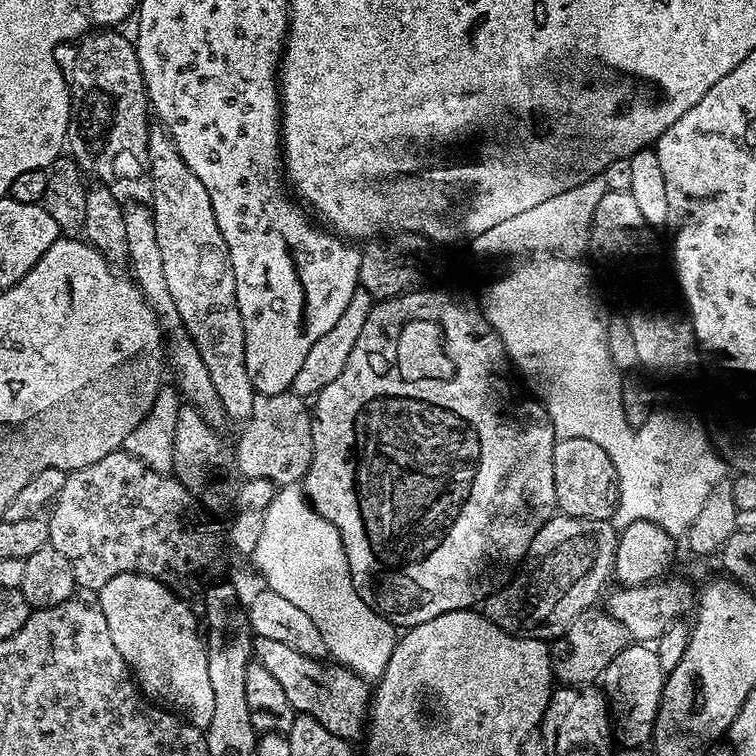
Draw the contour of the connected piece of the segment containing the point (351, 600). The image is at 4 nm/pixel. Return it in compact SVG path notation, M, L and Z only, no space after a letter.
M284 486L277 491L274 502L270 502L270 510L266 512L262 538L258 538L258 546L252 551L250 560L256 563L261 578L268 583L265 584L267 591L282 594L282 598L300 607L314 621L314 626L318 626L322 634L322 642L326 642L328 656L335 663L349 668L363 680L379 681L380 675L386 670L386 662L390 662L390 654L394 654L398 629L386 617L366 606L366 602L362 602L358 590L354 590L350 566L346 562L346 550L338 530L324 517L323 511L313 507L303 487Z

